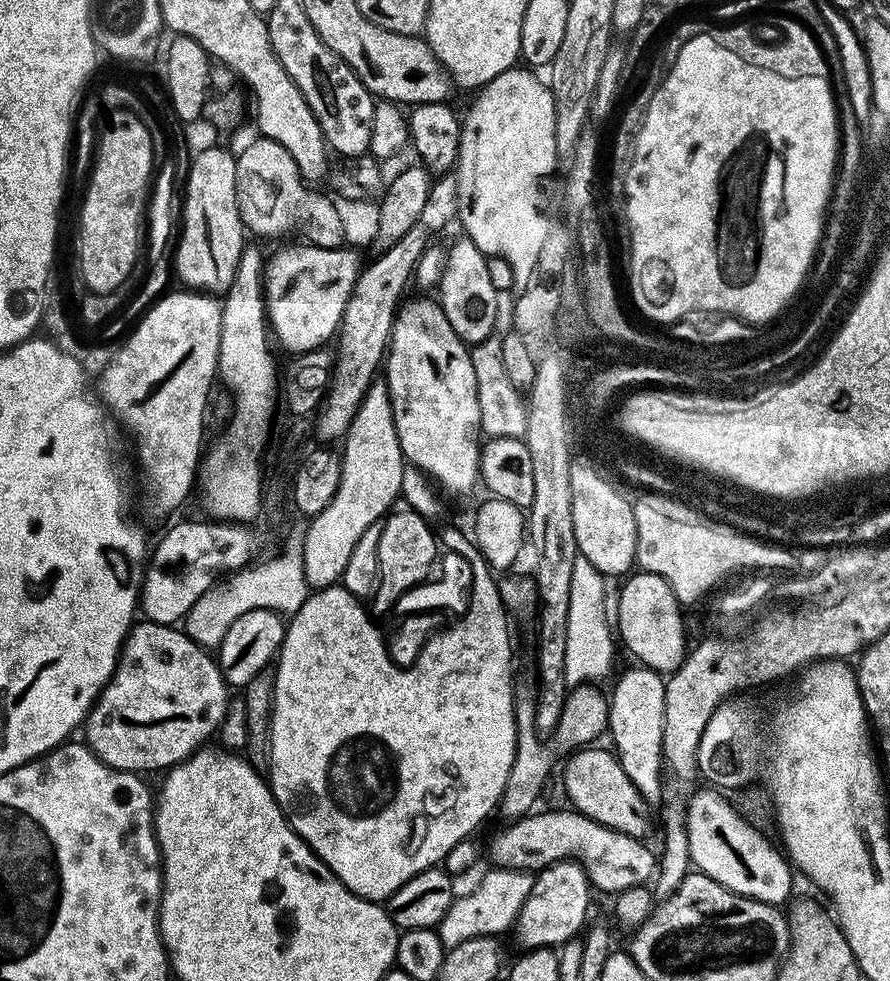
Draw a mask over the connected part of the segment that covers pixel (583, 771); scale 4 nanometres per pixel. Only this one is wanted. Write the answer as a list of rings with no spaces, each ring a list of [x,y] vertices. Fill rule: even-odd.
[[[584,746],[571,753],[565,761],[564,774],[562,776],[562,784],[567,798],[570,800],[569,805],[578,812],[586,815],[604,827],[614,829],[617,832],[624,833],[630,837],[645,839],[650,828],[648,815],[650,809],[648,804],[641,796],[641,792],[634,786],[629,775],[622,770],[620,760],[617,759],[615,753],[606,748],[596,748],[600,746]]]

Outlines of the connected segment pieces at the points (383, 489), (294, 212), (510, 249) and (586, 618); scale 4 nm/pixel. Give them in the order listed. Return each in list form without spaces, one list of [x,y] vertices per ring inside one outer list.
[[[373,382],[368,393],[362,398],[360,409],[354,414],[347,432],[342,437],[341,481],[333,500],[321,513],[311,517],[305,542],[305,574],[309,589],[319,590],[333,587],[346,570],[346,562],[350,558],[358,538],[371,526],[381,523],[388,516],[395,500],[401,499],[403,472],[406,461],[402,454],[402,446],[398,442],[398,430],[394,426],[394,410],[387,383]]]
[[[255,137],[241,153],[236,156],[235,176],[236,192],[240,196],[240,220],[245,229],[252,235],[280,236],[292,230],[300,230],[306,234],[305,239],[322,249],[336,249],[345,245],[344,228],[336,202],[332,202],[322,193],[312,189],[298,170],[297,162],[284,146],[273,139]]]
[[[513,66],[507,68],[502,74],[498,74],[498,78],[494,78],[490,83],[484,85],[479,89],[476,101],[472,104],[472,109],[468,112],[468,117],[465,115],[462,120],[462,127],[460,130],[460,158],[454,169],[454,175],[460,180],[460,211],[458,213],[459,223],[464,223],[463,235],[467,239],[472,240],[474,246],[478,250],[484,252],[486,257],[497,256],[504,258],[506,262],[510,262],[510,266],[514,270],[514,282],[516,288],[524,290],[533,283],[534,278],[532,274],[537,271],[537,264],[541,253],[541,247],[544,239],[547,236],[550,219],[544,213],[544,183],[548,180],[548,175],[552,171],[557,171],[557,150],[556,150],[556,136],[555,136],[555,106],[554,98],[549,87],[539,78],[535,76],[535,71],[529,70],[524,66]]]
[[[582,555],[576,556],[570,581],[570,604],[564,656],[565,682],[570,688],[581,687],[604,677],[614,660],[616,640],[609,613],[608,616],[606,614],[604,582],[606,582],[605,577],[588,562],[587,558]]]

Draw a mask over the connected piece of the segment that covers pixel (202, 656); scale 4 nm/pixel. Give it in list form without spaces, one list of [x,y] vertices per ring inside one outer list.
[[[152,618],[133,623],[116,672],[82,725],[93,754],[123,772],[163,773],[205,747],[219,733],[230,697],[219,663],[208,656],[179,627]]]

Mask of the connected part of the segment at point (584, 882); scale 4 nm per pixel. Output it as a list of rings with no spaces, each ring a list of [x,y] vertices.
[[[575,859],[559,860],[535,873],[532,889],[514,925],[516,940],[521,949],[552,948],[577,939],[585,927],[588,903],[591,902],[590,883],[584,867]]]

